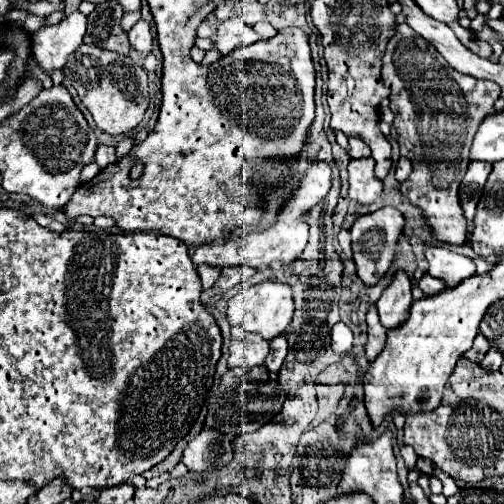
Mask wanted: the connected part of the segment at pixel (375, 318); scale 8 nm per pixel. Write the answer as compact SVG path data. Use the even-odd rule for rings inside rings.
M371 305L367 311L367 325L369 325L369 339L367 339L365 351L367 351L367 359L375 361L375 357L383 351L385 337L387 337L387 329L383 329L375 305Z

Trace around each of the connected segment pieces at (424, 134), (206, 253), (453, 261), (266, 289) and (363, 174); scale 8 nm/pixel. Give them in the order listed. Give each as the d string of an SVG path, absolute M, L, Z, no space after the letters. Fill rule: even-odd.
M397 25L395 35L387 43L387 51L383 57L383 69L381 77L385 85L391 89L389 95L389 107L395 113L393 125L399 133L399 145L401 155L409 157L413 161L413 173L407 181L401 183L401 191L409 197L409 201L417 207L421 207L425 219L433 227L433 233L439 241L447 243L465 243L467 241L467 221L463 217L463 211L459 207L459 183L463 181L469 165L469 149L471 141L475 137L475 131L481 123L481 119L493 111L495 99L501 95L501 87L493 81L481 81L463 73L457 73L447 65L447 61L437 53L437 49L423 41L409 25Z
M275 225L273 229L269 231L263 231L263 233L247 233L247 235L241 235L241 237L235 237L227 243L217 243L217 245L203 245L203 247L197 247L197 251L193 253L193 263L195 265L211 265L211 267L233 267L233 265L249 265L257 271L265 271L267 267L269 269L275 269L275 267L285 267L285 265L291 265L305 249L307 245L307 225Z
M423 243L423 251L429 263L429 275L441 277L447 287L453 287L475 273L475 265L469 257L457 255L439 243Z
M263 281L257 283L241 293L237 293L229 305L227 305L227 319L231 325L239 325L245 331L257 333L263 339L273 339L281 333L285 333L287 325L291 323L293 317L293 293L289 285L277 283L277 281Z
M371 157L351 159L347 171L349 171L349 197L353 201L359 201L361 205L373 203L383 189L383 183L375 177L375 161Z

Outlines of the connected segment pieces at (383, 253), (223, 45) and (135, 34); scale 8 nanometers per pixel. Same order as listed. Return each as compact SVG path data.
M381 207L373 213L359 215L351 227L351 241L353 241L353 261L357 265L357 275L363 279L365 285L375 285L379 277L383 277L389 265L395 259L395 243L401 235L405 219L399 209L395 207Z
M233 17L219 25L219 31L215 37L215 47L221 51L221 55L227 55L233 49L237 49L241 45L251 45L259 39L261 37L253 31L253 27L243 23L239 17Z
M139 19L139 21L129 29L127 37L129 37L131 47L135 47L137 51L141 51L141 53L149 53L149 51L151 51L151 41L153 41L153 37L151 37L151 27L149 27L149 23L147 23L145 19Z

